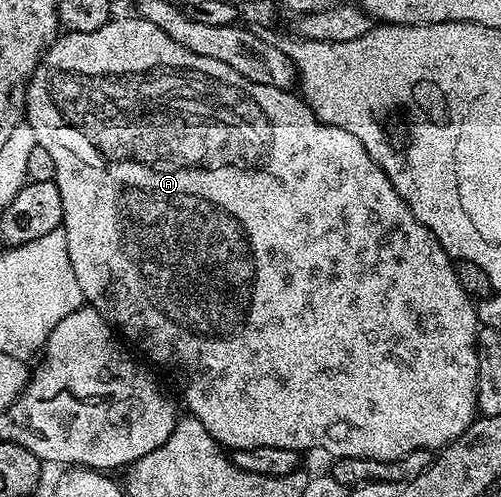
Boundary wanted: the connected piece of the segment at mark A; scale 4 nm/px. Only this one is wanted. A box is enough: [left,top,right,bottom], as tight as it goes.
[25,16,481,460]

